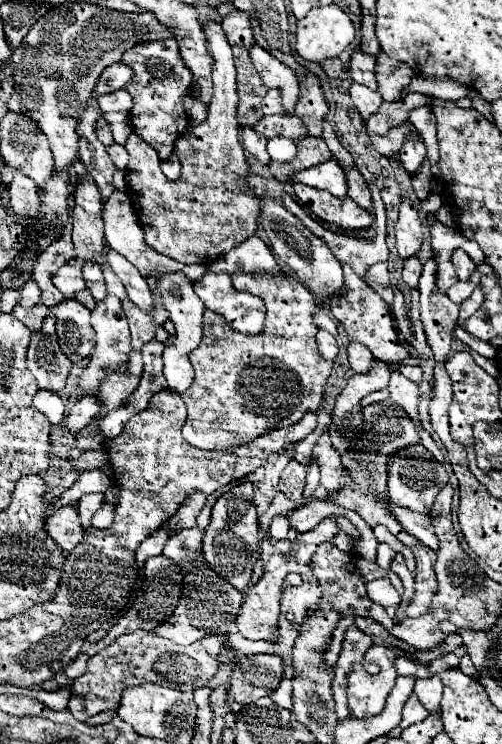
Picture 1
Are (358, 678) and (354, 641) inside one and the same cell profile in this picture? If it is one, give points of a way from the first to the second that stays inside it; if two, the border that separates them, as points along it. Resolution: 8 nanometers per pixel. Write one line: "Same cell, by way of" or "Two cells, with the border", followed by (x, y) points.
Two cells, with the border (350, 714), (346, 694), (348, 675), (353, 670), (353, 665), (355, 663), (362, 662)

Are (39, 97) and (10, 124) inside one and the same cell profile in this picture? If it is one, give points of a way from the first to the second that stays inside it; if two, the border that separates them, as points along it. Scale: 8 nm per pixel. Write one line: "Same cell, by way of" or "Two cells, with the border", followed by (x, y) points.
Two cells, with the border (9, 111), (29, 117), (47, 136), (54, 155), (52, 174)

